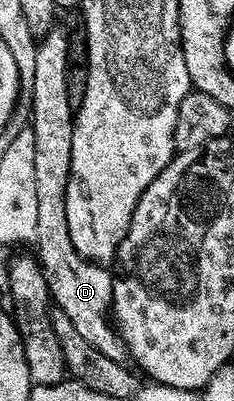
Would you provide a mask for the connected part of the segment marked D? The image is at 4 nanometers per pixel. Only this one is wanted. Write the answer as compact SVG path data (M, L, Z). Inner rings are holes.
M53 29L38 44L36 53L36 73L29 84L31 90L31 123L35 132L35 176L37 177L37 237L34 246L39 247L37 258L46 273L47 287L50 289L51 300L54 306L65 313L71 320L75 330L82 338L103 353L109 359L124 364L128 360L127 347L118 335L114 324L109 320L112 301L112 285L114 276L107 271L106 266L92 263L87 260L73 245L73 241L67 232L67 213L65 203L67 201L67 184L71 177L71 150L73 149L73 129L75 128L76 108L71 107L71 87L67 84L67 39Z

